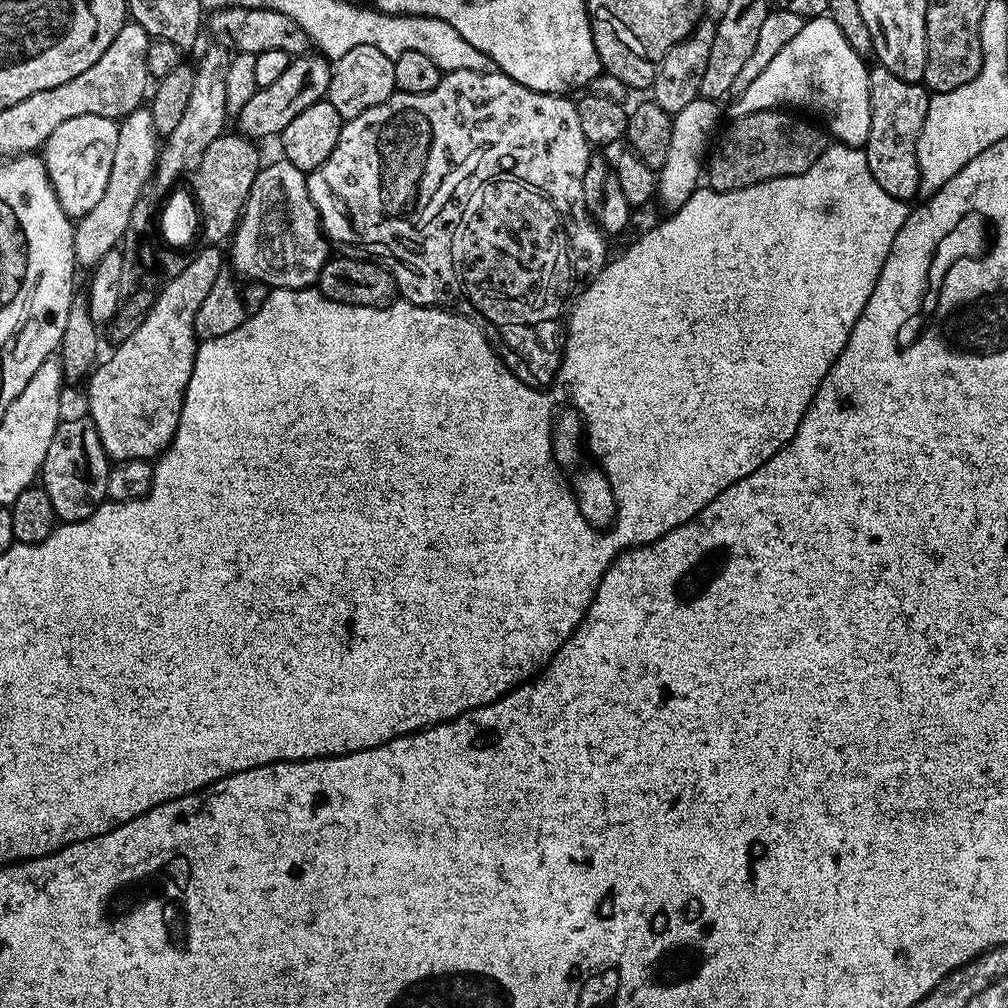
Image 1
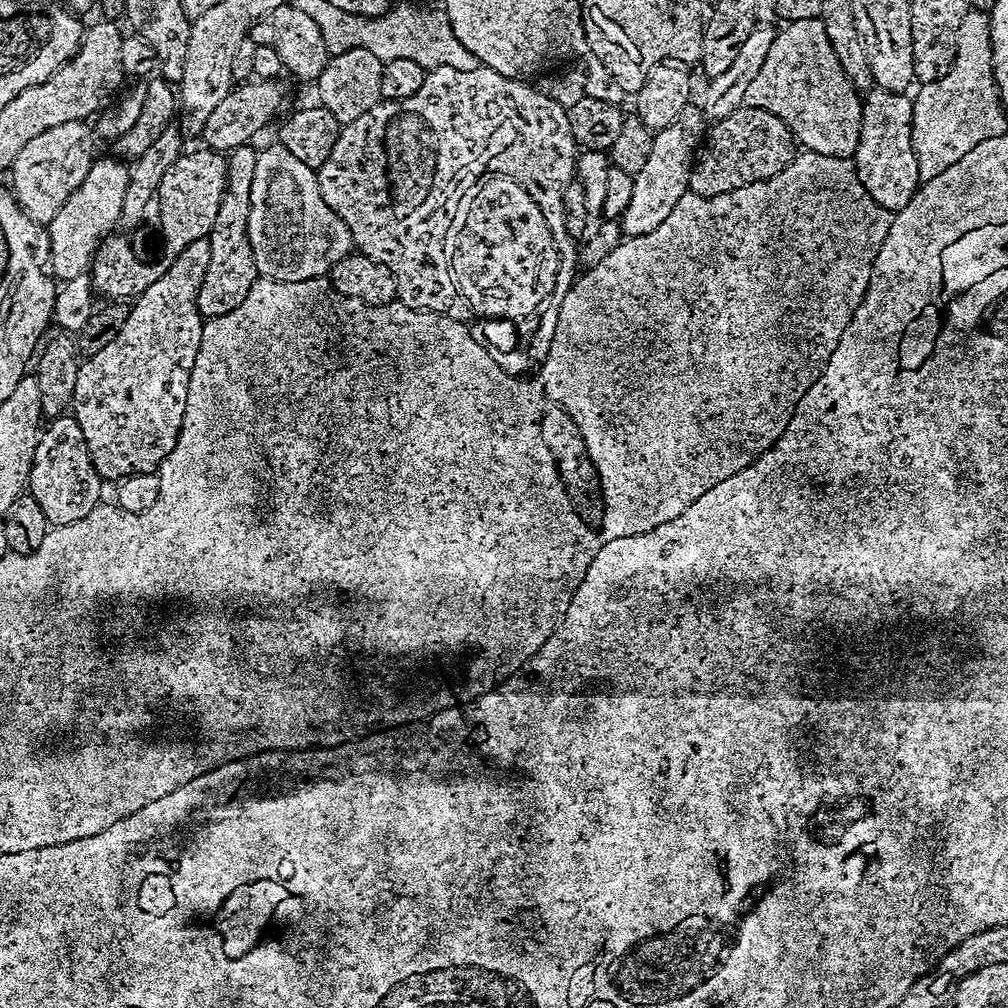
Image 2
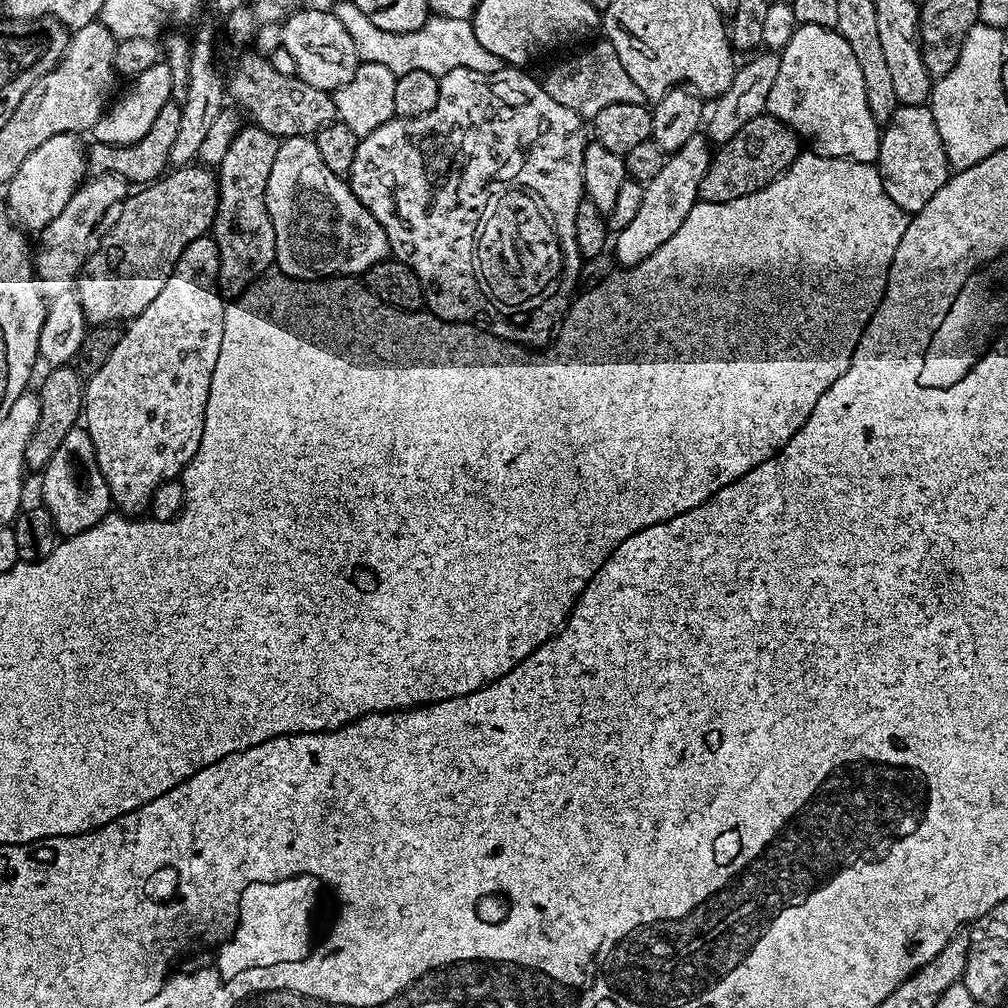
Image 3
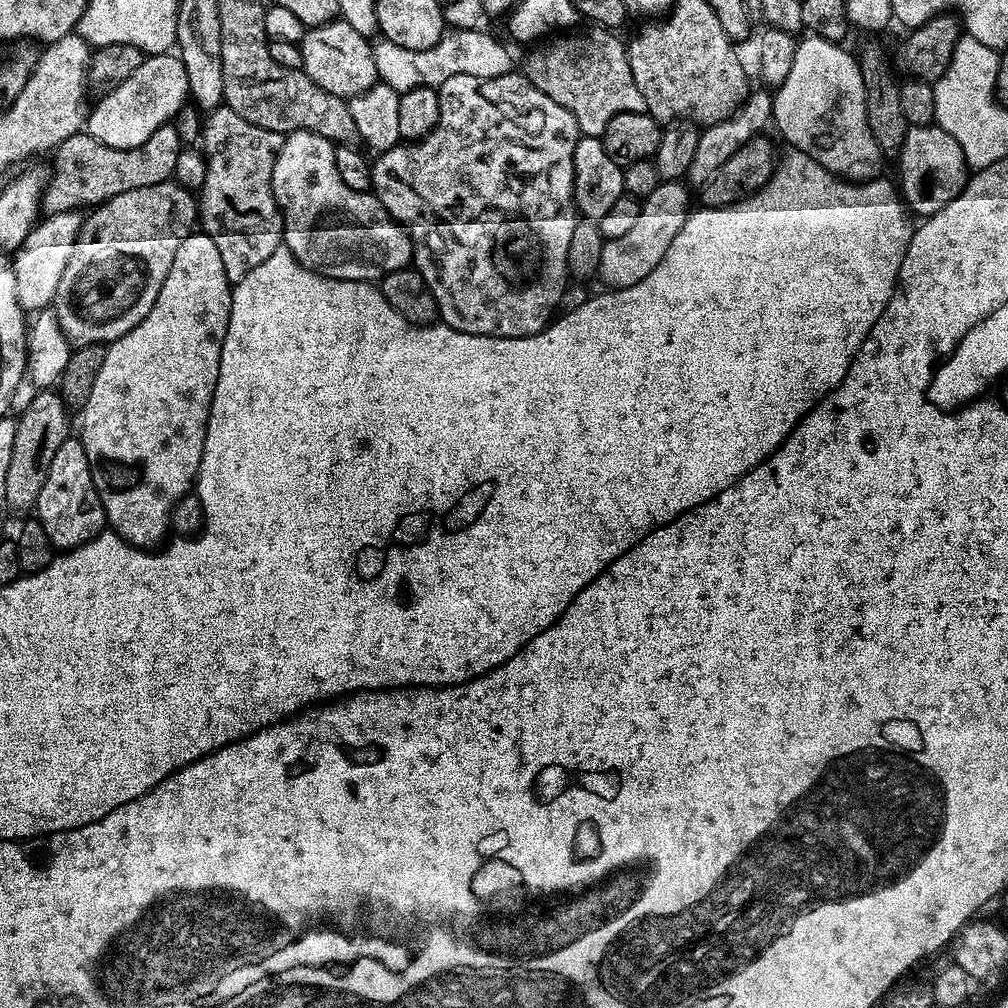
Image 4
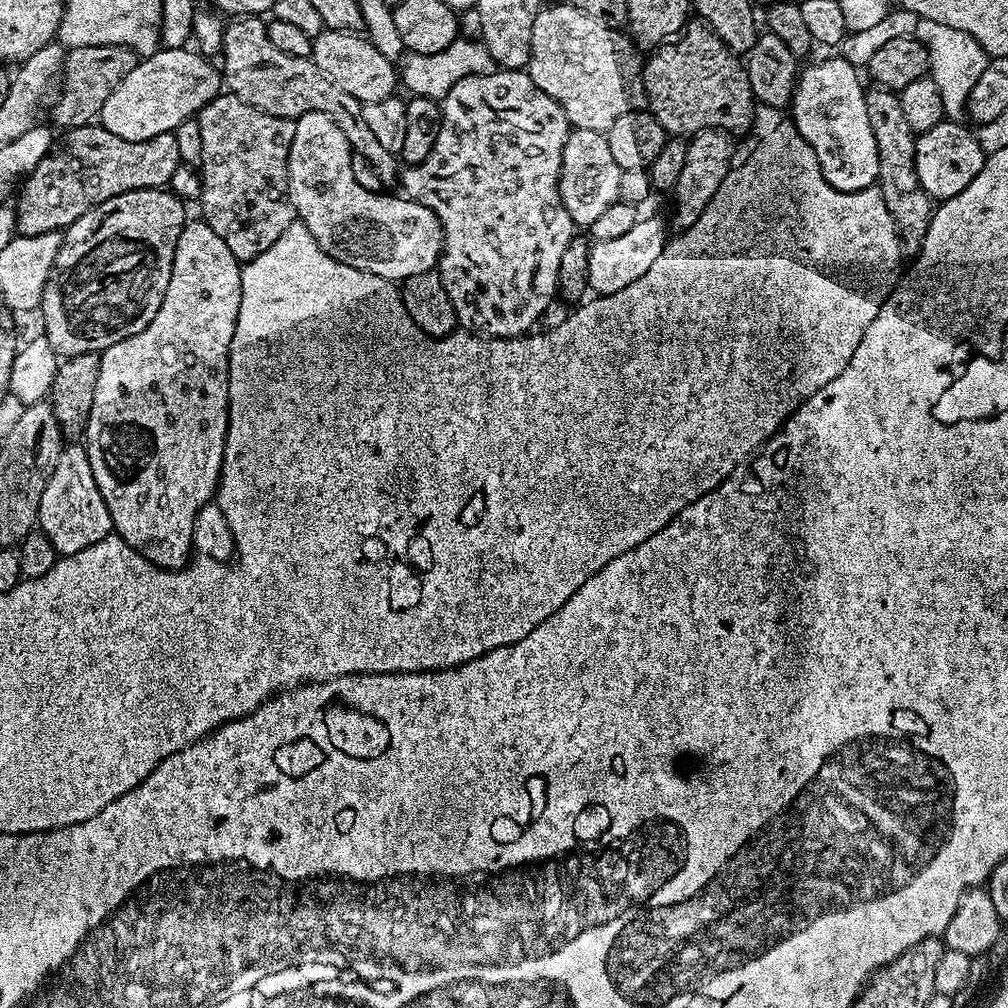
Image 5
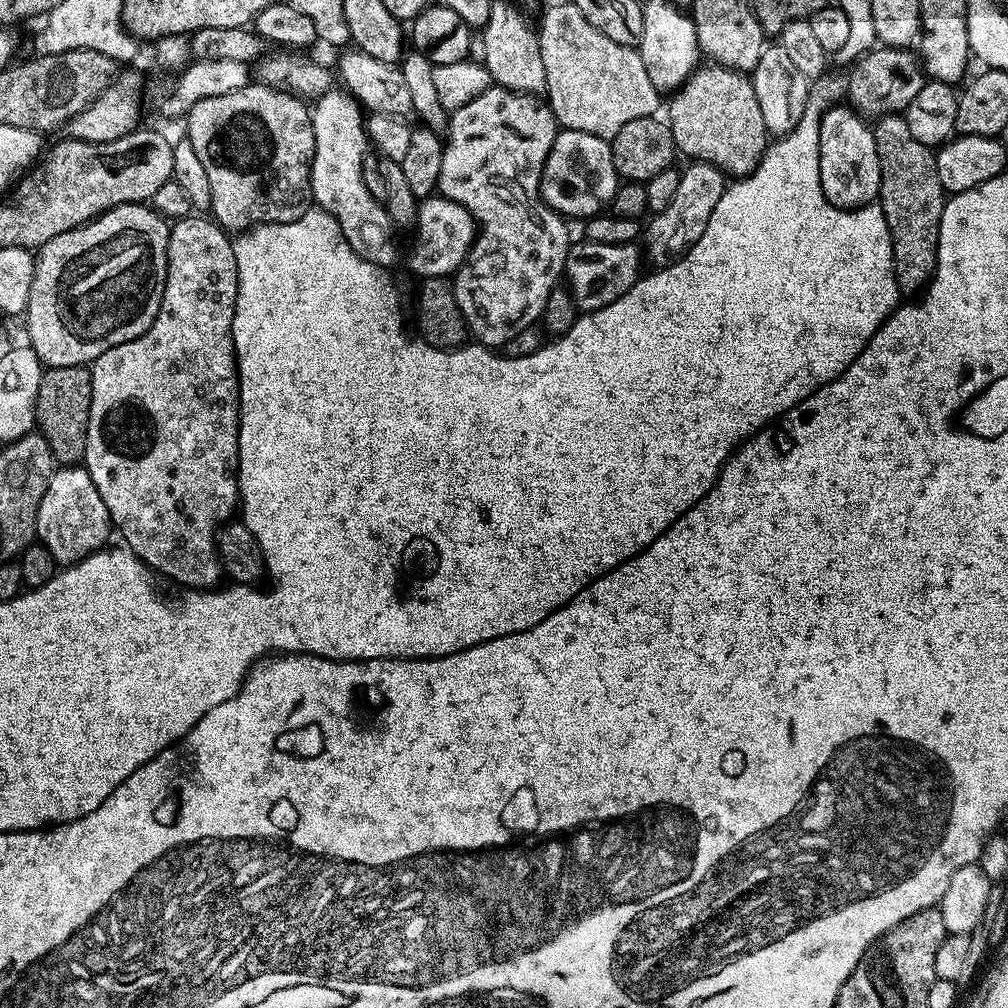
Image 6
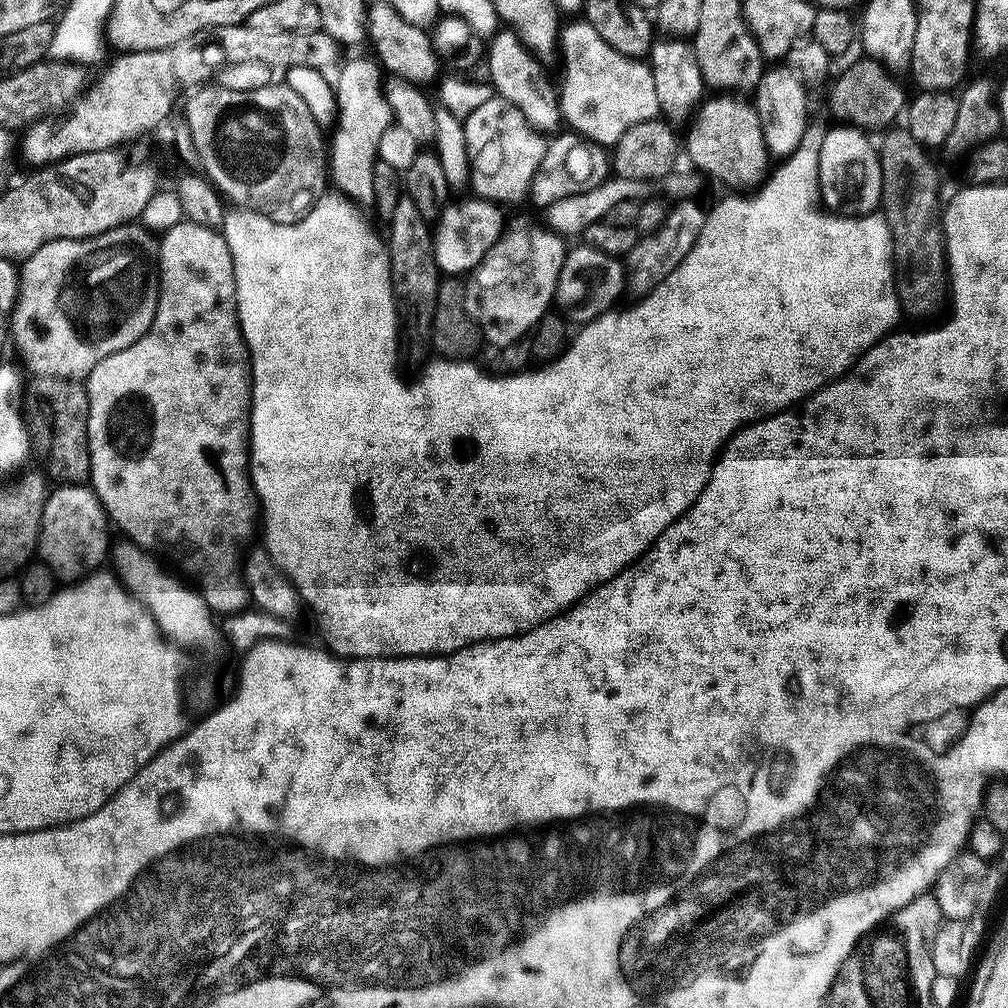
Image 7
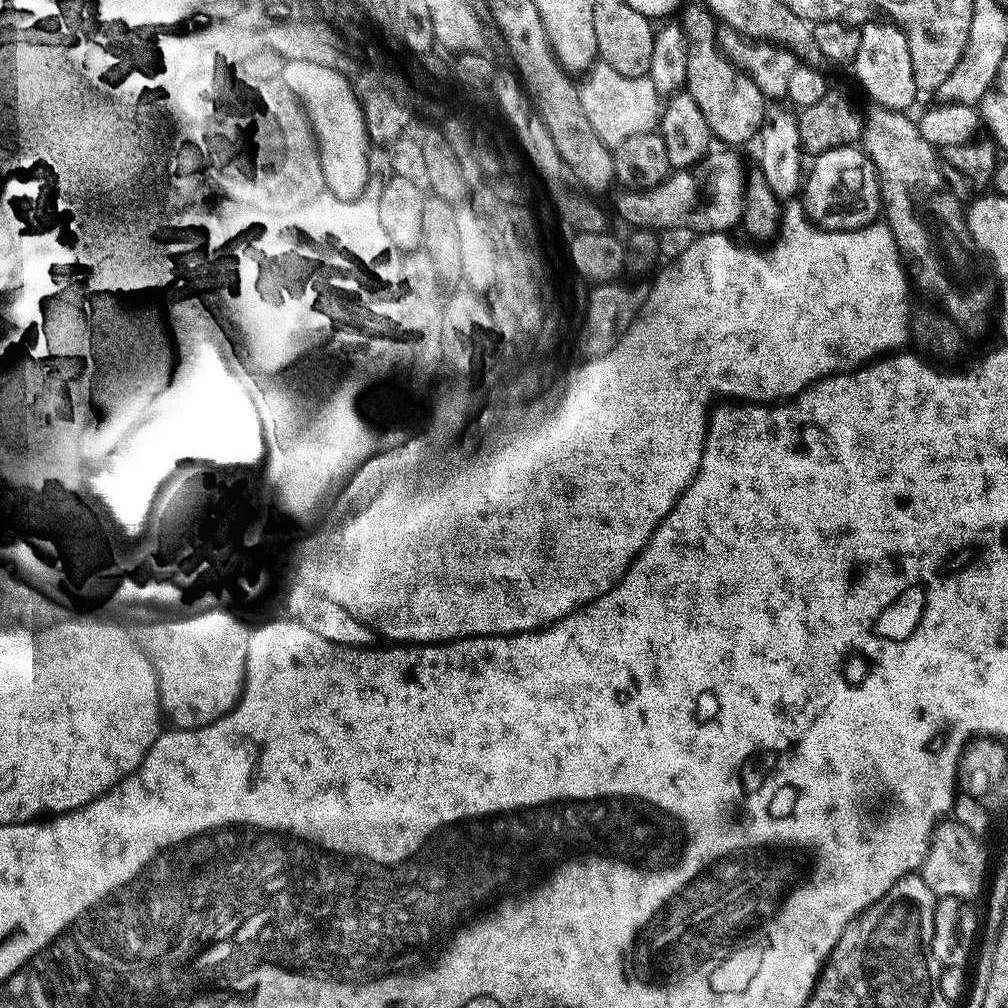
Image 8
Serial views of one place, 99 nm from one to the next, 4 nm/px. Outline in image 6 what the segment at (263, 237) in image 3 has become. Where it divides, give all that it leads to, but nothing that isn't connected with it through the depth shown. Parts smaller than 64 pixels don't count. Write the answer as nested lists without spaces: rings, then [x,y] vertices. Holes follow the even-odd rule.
[[[249,82],[242,89],[234,89],[233,92],[220,96],[214,100],[211,105],[212,121],[209,122],[208,128],[212,132],[200,132],[197,136],[191,137],[194,151],[198,154],[199,161],[202,162],[203,169],[210,182],[210,190],[212,191],[211,215],[215,217],[221,228],[225,230],[233,230],[239,224],[244,224],[247,220],[256,220],[252,222],[263,222],[266,224],[288,224],[291,220],[296,220],[299,216],[303,216],[310,208],[310,193],[312,191],[312,159],[316,153],[316,139],[314,138],[314,130],[312,129],[312,112],[309,105],[305,103],[297,95],[287,90],[279,90],[275,92],[275,87],[269,86],[264,82]]]

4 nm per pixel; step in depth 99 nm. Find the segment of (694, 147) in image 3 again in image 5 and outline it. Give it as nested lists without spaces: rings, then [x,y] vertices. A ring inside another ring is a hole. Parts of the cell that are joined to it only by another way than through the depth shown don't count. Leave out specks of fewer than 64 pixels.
[[[660,216],[640,218],[626,234],[619,235],[610,241],[598,241],[591,245],[589,250],[589,289],[596,296],[615,296],[630,282],[638,282],[650,266],[660,263],[661,256],[666,252],[666,235],[664,236],[666,220]]]

